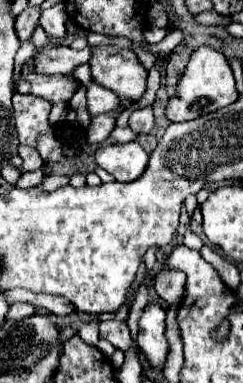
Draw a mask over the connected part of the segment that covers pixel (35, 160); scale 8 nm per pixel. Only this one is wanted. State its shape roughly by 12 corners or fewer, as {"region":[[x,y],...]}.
{"region":[[21,146],[17,154],[23,158],[21,173],[43,166],[35,148]]}

